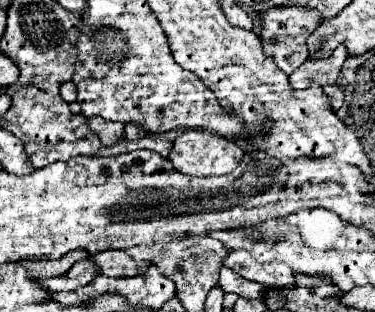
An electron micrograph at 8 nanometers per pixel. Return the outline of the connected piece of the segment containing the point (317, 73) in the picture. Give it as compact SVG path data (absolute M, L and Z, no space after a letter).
M340 44L328 58L316 58L316 60L308 58L300 68L296 68L290 74L292 88L308 88L310 84L318 84L318 86L334 84L340 76L346 56L348 50Z

